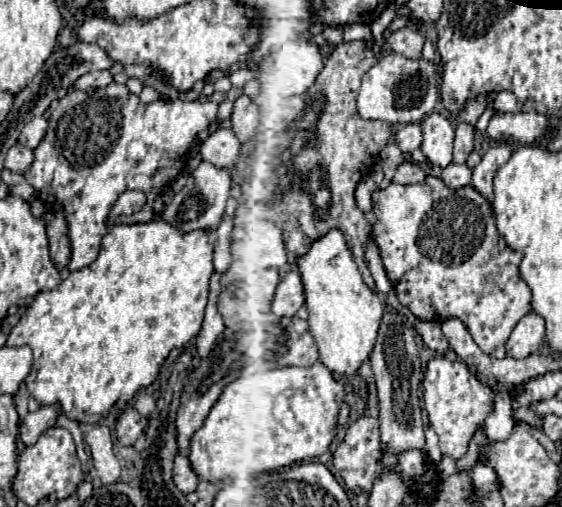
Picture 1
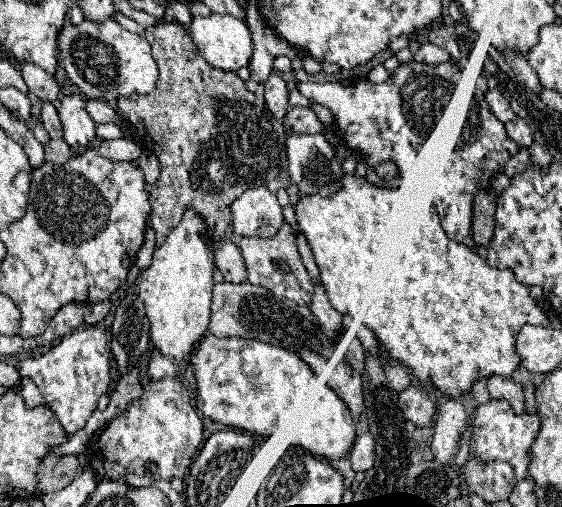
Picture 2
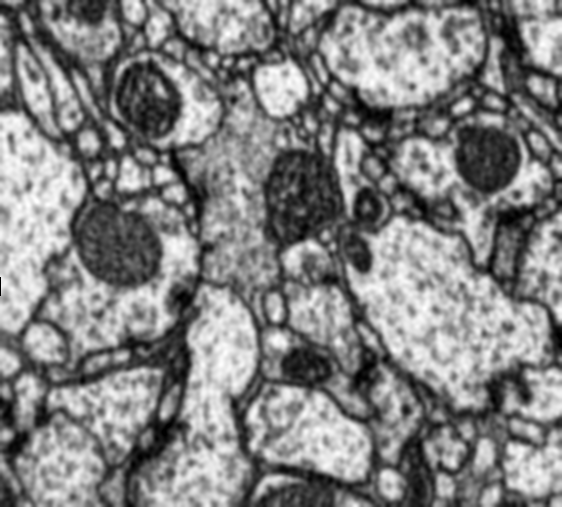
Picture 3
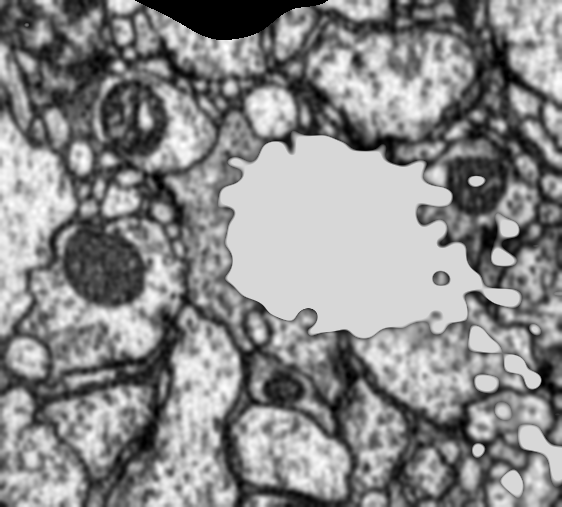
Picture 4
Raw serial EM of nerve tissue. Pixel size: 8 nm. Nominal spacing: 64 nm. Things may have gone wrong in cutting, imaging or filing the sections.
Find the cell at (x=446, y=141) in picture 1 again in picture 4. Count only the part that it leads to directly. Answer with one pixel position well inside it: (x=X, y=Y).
(x=119, y=202)

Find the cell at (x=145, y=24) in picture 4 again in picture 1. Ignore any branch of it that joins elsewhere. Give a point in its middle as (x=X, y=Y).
(x=407, y=42)

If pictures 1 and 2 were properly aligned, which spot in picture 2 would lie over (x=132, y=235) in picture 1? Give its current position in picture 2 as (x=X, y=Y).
(x=386, y=203)

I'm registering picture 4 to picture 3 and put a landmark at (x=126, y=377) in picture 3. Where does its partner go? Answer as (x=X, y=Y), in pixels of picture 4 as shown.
(x=109, y=395)

